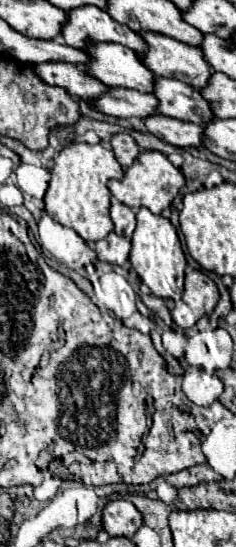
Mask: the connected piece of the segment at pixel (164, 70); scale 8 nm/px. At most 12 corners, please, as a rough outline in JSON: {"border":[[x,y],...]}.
{"border":[[141,35],[155,75],[207,87],[213,67],[201,47]]}

